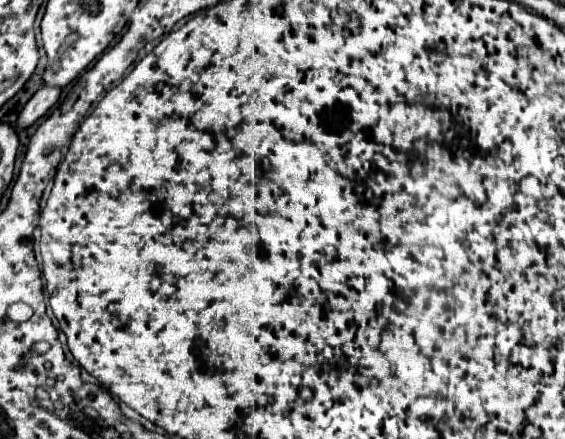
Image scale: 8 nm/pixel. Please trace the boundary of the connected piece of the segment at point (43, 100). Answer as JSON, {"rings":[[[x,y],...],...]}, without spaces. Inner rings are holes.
{"rings":[[[40,87],[34,97],[24,105],[24,109],[18,115],[18,129],[26,129],[30,125],[34,125],[40,117],[44,117],[58,101],[60,97],[60,89],[56,87]]]}

